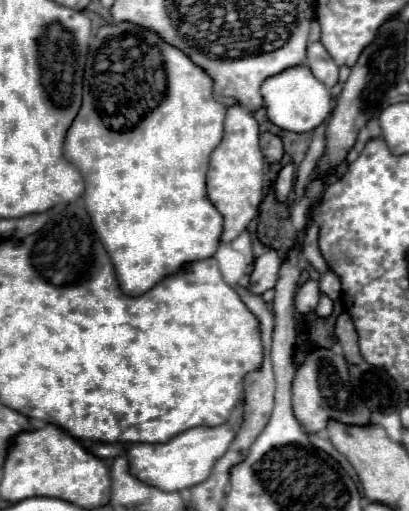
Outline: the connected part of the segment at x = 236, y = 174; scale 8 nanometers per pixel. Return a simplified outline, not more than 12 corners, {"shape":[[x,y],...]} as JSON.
{"shape":[[228,106],[210,154],[208,198],[232,242],[262,200],[258,122]]}

